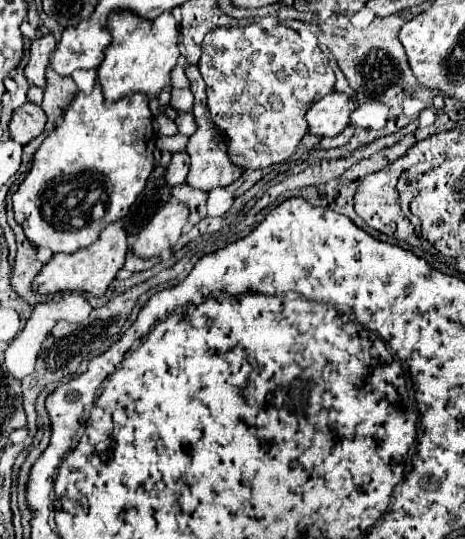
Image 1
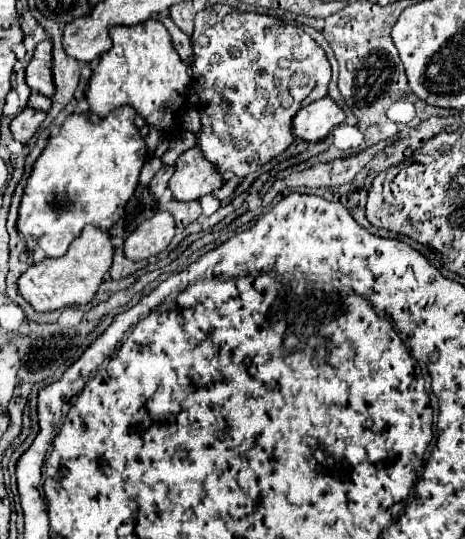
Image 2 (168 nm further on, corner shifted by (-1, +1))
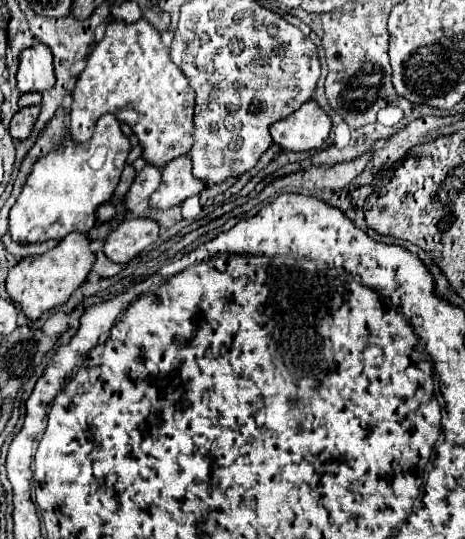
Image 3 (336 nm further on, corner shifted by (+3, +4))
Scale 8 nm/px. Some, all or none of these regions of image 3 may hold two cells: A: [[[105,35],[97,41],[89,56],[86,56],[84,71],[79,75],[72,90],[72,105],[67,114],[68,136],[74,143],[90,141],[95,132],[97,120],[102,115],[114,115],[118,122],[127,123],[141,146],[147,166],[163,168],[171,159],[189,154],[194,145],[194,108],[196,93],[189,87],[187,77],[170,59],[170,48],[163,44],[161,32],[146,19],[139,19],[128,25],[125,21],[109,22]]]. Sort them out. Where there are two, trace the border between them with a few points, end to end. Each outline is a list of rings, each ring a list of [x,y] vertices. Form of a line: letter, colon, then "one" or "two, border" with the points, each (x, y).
A: one

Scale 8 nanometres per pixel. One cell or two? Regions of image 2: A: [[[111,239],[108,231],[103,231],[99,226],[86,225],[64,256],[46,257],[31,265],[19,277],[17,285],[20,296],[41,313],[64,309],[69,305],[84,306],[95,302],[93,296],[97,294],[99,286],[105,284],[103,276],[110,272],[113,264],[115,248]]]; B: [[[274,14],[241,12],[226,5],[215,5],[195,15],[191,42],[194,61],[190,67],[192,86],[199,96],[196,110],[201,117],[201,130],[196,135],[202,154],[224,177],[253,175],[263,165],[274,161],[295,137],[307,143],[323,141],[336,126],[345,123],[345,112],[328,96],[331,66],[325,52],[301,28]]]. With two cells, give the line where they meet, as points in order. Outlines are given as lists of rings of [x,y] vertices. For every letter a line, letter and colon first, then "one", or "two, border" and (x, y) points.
A: one
B: two, border (327, 96), (324, 95), (308, 103), (292, 118), (292, 131), (296, 135)

